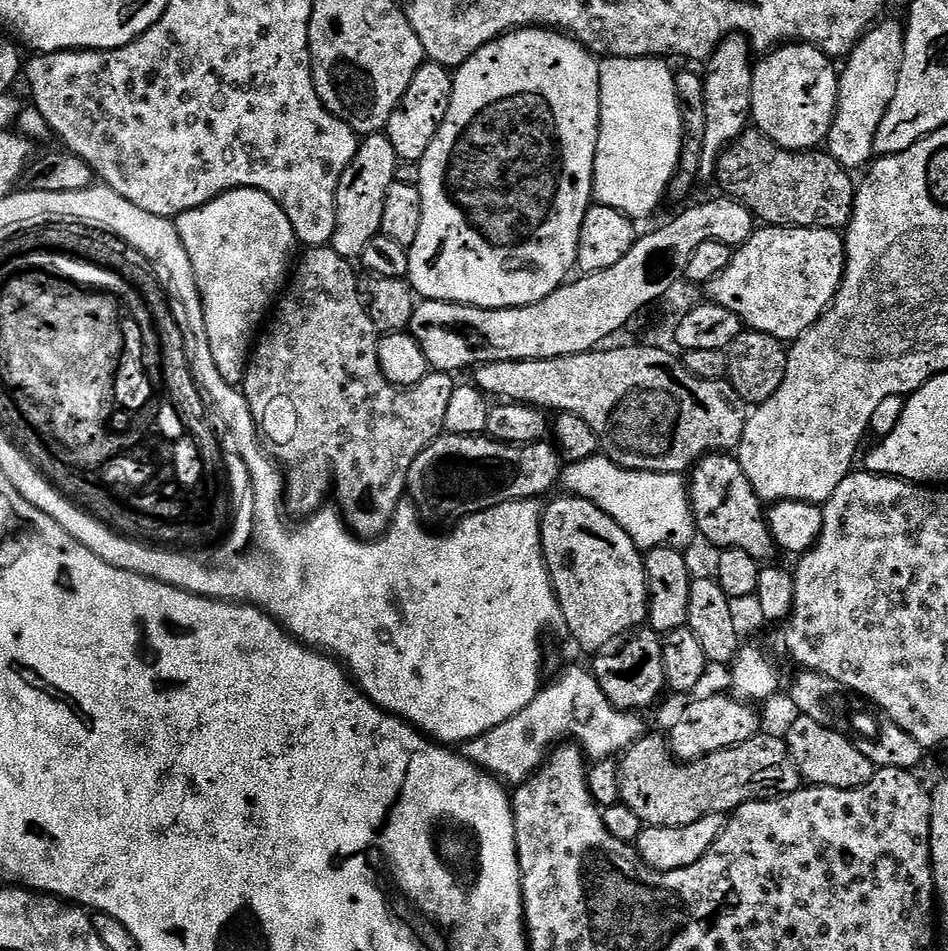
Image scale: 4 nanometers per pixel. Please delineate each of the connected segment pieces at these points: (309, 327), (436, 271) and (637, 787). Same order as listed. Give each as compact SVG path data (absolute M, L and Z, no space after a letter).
M312 246L305 252L308 253L301 258L297 268L295 265L294 271L283 289L282 299L275 305L262 335L252 349L252 358L248 362L248 369L244 375L242 391L250 406L250 414L256 423L256 431L259 432L269 457L276 461L286 477L284 499L287 511L292 511L294 515L300 516L299 518L311 517L325 507L324 499L331 494L333 488L336 491L336 500L340 503L338 511L344 523L347 524L349 532L365 540L374 540L387 533L396 516L398 506L405 499L408 471L414 458L418 458L418 454L422 454L422 450L429 448L444 432L450 394L454 394L457 381L449 373L432 370L429 371L426 378L422 378L422 382L418 382L418 386L395 388L385 378L378 366L378 342L381 333L376 331L374 322L370 318L368 305L362 295L362 288L358 280L356 284L356 272L352 269L355 268L353 261L342 258L342 254L338 254L331 246Z
M517 28L482 46L478 54L474 54L461 68L455 69L450 110L446 110L446 118L438 134L434 134L430 150L426 150L426 154L418 161L422 223L418 226L418 238L414 238L408 249L410 266L406 277L417 297L445 300L451 304L469 304L475 308L517 308L537 304L542 298L554 294L554 290L558 290L569 279L568 271L576 268L582 222L594 200L592 179L600 137L600 66L601 61L597 57L563 32L550 28Z
M646 734L623 753L620 765L620 799L622 804L633 811L640 821L650 828L681 828L698 822L703 816L732 814L751 800L775 800L777 796L789 796L802 787L800 771L788 749L787 739L757 734L733 748L711 752L701 760L681 762L675 759L663 735Z

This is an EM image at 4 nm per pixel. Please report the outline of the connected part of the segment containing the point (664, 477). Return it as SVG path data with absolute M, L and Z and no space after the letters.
M597 454L574 466L580 472L578 494L583 500L603 508L641 550L668 545L687 549L692 539L697 539L696 520L692 516L690 488L683 475L674 472L629 472L613 460Z

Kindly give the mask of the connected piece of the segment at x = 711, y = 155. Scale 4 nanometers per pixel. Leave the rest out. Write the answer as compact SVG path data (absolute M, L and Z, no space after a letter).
M735 32L727 36L706 62L704 93L706 94L706 142L704 143L701 173L716 171L717 161L743 132L749 131L752 118L752 91L754 90L754 49L747 36Z

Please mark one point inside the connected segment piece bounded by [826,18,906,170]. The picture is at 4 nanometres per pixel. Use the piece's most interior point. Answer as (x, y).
(867, 84)

